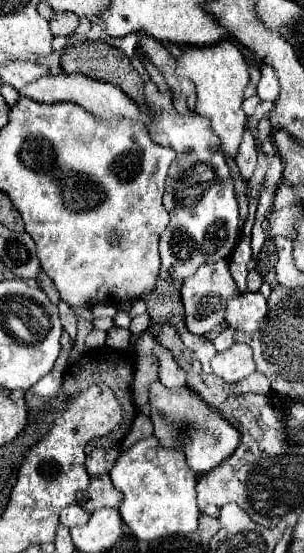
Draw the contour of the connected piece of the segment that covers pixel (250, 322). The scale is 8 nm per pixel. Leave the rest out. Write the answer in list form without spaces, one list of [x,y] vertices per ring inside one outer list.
[[[237,293],[227,301],[225,321],[237,331],[251,333],[267,313],[267,301],[261,293]]]

